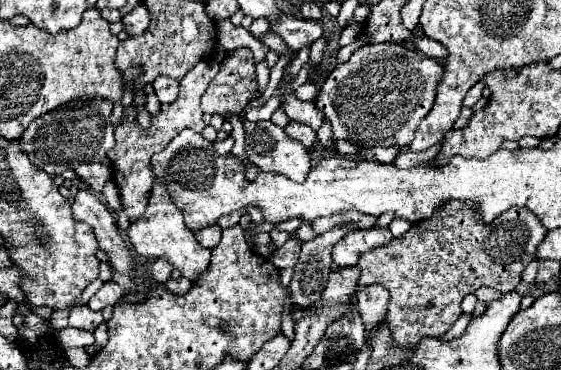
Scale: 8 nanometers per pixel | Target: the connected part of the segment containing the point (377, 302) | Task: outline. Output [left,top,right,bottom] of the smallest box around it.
[355,284,389,332]

